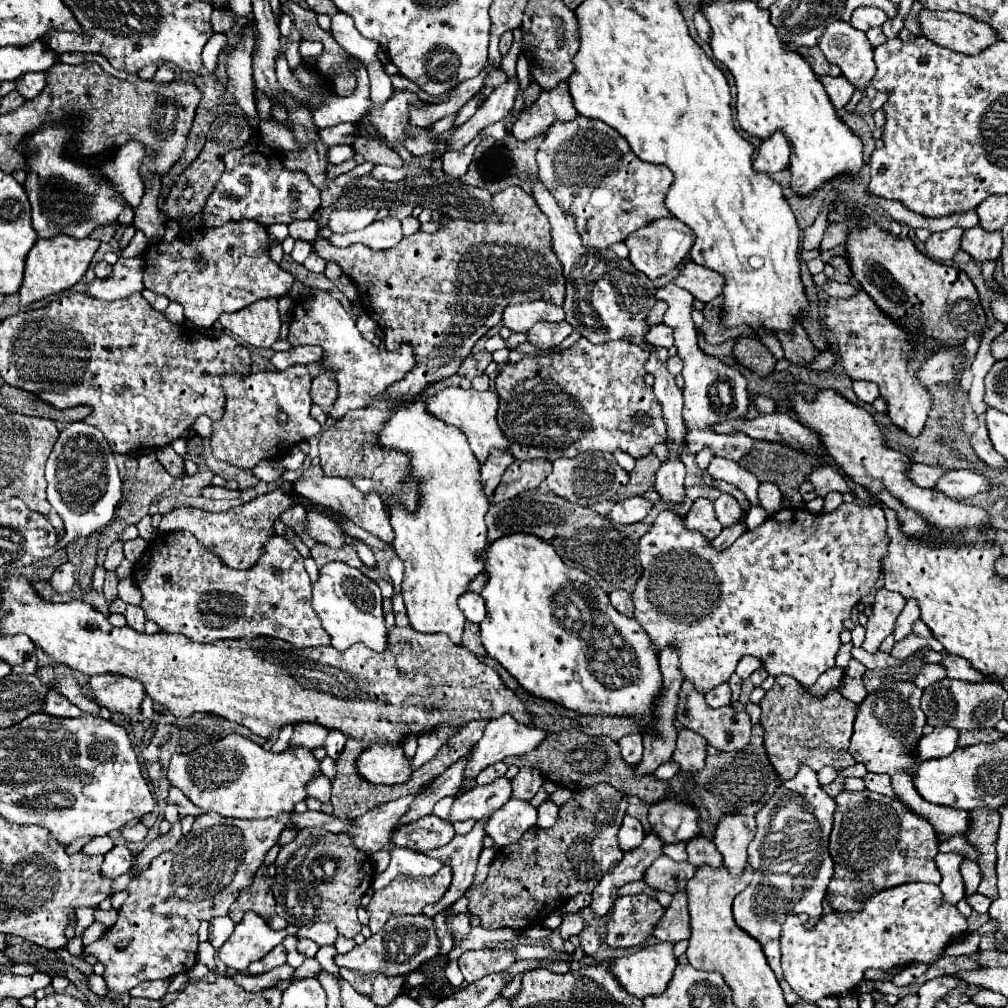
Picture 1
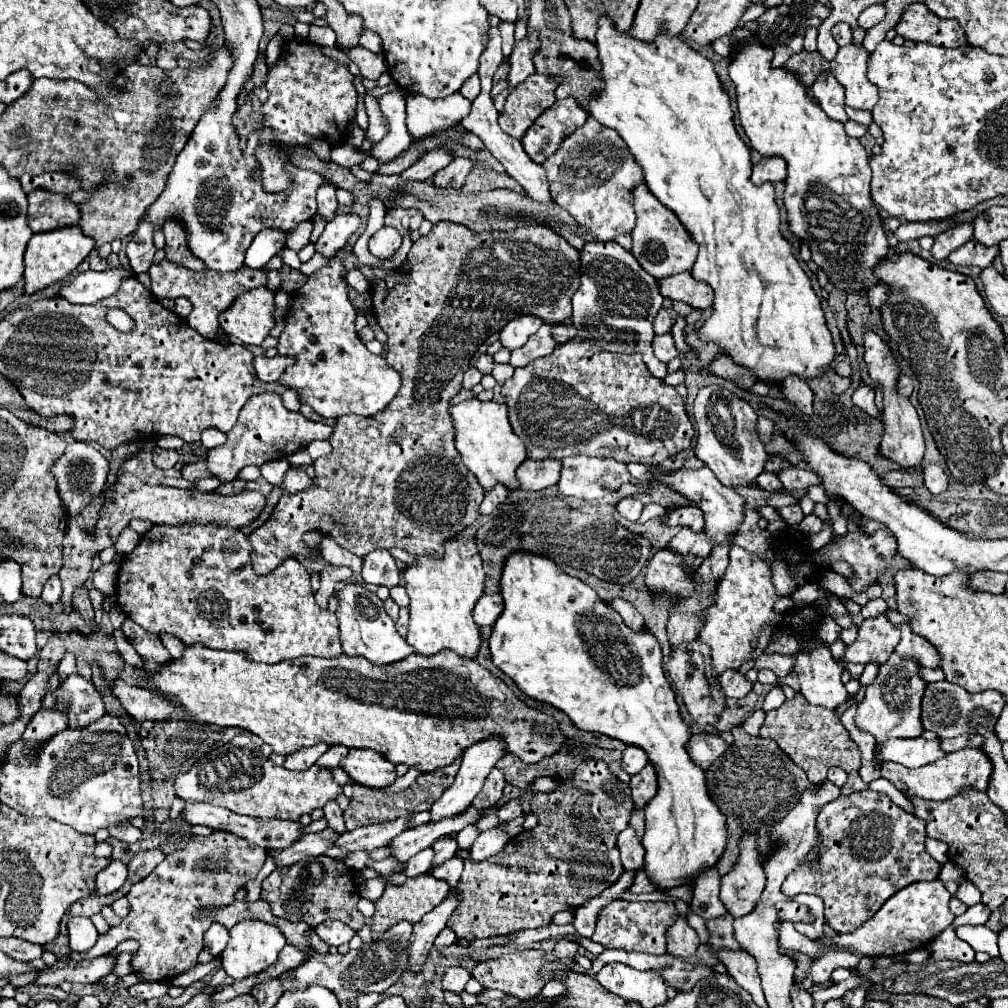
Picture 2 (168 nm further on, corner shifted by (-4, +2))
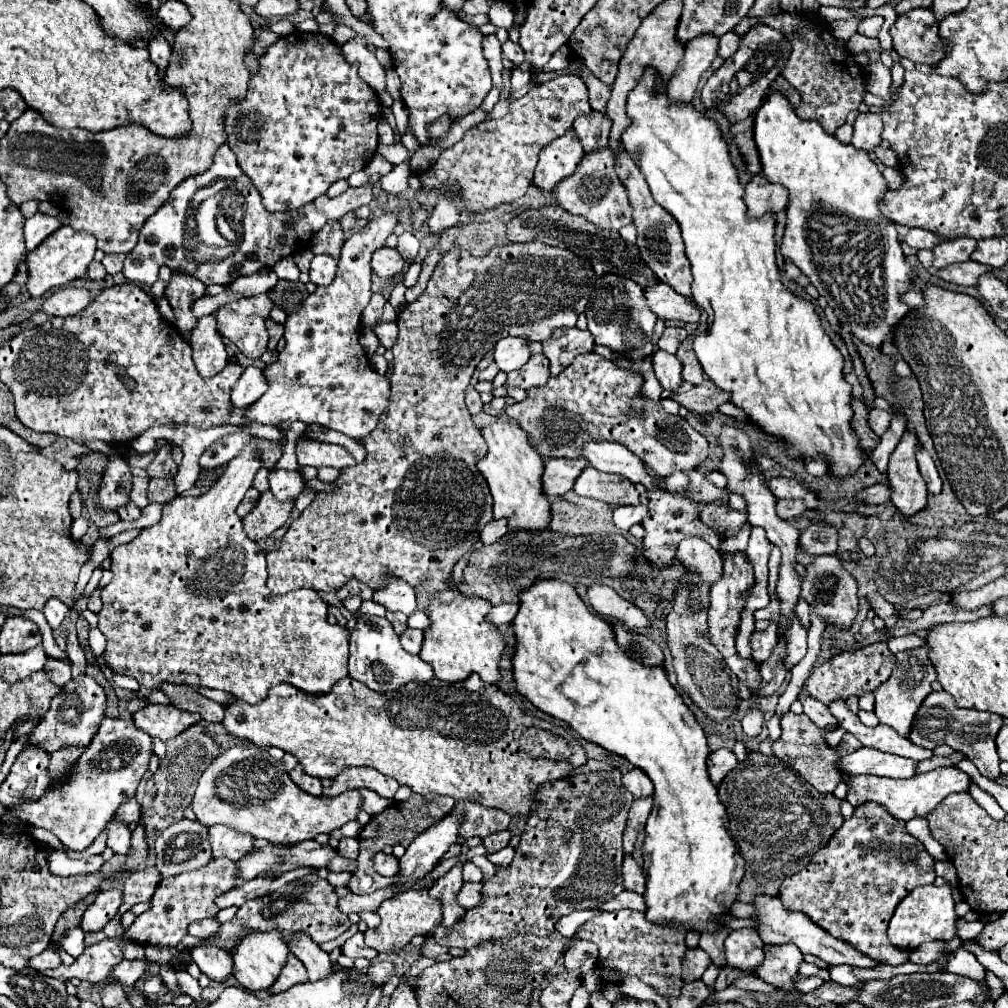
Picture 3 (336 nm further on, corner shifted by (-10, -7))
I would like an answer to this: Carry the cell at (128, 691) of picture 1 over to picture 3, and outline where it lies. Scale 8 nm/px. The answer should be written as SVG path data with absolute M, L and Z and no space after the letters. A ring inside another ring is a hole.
M148 704L148 706L140 708L132 718L134 718L136 728L166 742L166 740L172 740L174 736L178 736L180 732L184 732L194 722L198 722L200 714L180 710L172 704L168 704L168 706Z

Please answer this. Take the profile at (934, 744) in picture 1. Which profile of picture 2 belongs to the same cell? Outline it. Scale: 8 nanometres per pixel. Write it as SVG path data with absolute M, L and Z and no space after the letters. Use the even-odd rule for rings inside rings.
M922 737L916 739L888 739L878 749L884 761L894 761L904 767L920 767L928 765L940 757L944 757L944 751L940 749L940 739L936 741L924 741Z

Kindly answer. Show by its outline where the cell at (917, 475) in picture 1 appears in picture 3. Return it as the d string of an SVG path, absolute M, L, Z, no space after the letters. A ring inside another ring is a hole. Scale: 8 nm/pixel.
M874 484L870 488L864 488L858 494L858 500L864 504L886 504L890 502L890 492L892 488L888 484Z

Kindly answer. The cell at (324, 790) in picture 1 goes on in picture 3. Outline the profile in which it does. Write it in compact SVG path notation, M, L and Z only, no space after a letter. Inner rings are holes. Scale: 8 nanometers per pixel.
M342 838L340 840L340 844L338 844L338 850L340 850L340 854L344 856L344 858L358 858L358 840L356 838Z

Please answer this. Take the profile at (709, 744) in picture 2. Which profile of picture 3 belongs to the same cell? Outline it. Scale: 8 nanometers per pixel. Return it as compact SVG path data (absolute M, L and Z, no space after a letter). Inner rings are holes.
M720 748L716 752L710 752L708 760L706 760L706 766L708 766L708 774L710 774L710 780L718 786L720 780L738 764L736 756L732 750L728 748Z

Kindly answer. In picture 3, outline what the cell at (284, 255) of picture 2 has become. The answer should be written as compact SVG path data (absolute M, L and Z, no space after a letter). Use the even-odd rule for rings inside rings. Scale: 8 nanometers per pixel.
M292 256L280 258L272 266L272 270L278 274L278 278L288 278L288 280L298 280L300 278L300 270L298 270L298 266L296 266L296 262L294 262Z

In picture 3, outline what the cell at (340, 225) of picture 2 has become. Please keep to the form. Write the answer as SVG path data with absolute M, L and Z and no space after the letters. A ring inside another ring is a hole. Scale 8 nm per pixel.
M314 256L312 264L310 264L310 280L314 284L324 284L328 286L332 280L334 280L334 274L336 274L336 266L338 266L338 260L332 258L332 256Z

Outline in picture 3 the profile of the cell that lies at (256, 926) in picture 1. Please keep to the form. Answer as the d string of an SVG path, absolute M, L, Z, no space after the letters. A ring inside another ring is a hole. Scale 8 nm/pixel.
M280 930L248 934L234 950L232 976L236 982L252 992L268 990L278 978L288 958L286 942Z

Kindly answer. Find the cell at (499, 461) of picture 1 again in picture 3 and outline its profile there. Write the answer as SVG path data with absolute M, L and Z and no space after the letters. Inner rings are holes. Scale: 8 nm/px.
M504 518L492 520L492 522L488 522L488 524L484 526L484 530L482 530L482 534L480 534L480 540L482 540L484 544L492 544L492 542L496 542L498 538L502 538L506 532L508 532L508 522L504 522Z

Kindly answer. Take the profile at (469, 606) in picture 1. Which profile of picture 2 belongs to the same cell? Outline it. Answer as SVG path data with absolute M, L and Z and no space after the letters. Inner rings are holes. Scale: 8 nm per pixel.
M484 595L476 607L474 607L474 621L484 627L484 625L494 625L494 621L500 617L504 609L504 599L496 595Z

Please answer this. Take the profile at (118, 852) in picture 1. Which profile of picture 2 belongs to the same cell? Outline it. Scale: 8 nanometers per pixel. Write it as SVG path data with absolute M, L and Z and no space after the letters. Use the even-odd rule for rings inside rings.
M110 861L110 865L106 869L102 869L96 875L96 891L94 895L110 895L114 891L118 891L122 887L122 883L126 881L126 865L120 861Z

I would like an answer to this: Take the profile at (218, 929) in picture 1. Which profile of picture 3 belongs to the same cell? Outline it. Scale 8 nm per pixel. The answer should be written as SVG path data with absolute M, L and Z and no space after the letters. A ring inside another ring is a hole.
M218 946L192 948L190 956L198 964L198 968L214 982L222 982L232 974L232 954Z

